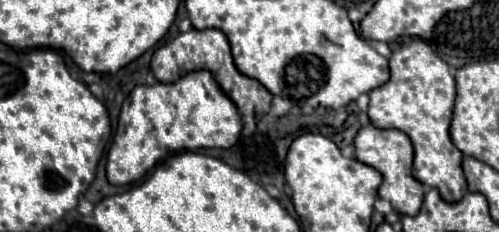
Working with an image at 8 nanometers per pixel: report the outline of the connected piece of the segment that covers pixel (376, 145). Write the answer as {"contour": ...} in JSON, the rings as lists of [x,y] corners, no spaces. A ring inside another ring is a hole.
{"contour":[[[368,124],[358,130],[354,138],[354,146],[356,146],[356,160],[376,168],[384,178],[384,182],[378,188],[378,196],[388,200],[398,214],[416,216],[424,200],[424,184],[412,176],[414,148],[412,148],[410,138],[400,130],[384,130],[384,128],[376,128]]]}

